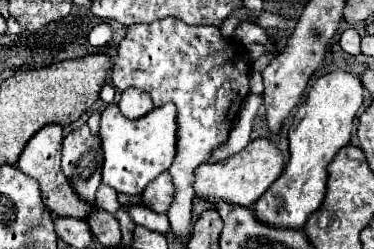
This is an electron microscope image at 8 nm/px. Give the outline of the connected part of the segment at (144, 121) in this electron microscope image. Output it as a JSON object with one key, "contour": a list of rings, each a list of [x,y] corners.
{"contour":[[[116,104],[106,106],[100,118],[100,144],[104,150],[102,180],[120,194],[142,194],[142,190],[170,168],[176,154],[176,106],[164,104],[138,120],[122,116]]]}

